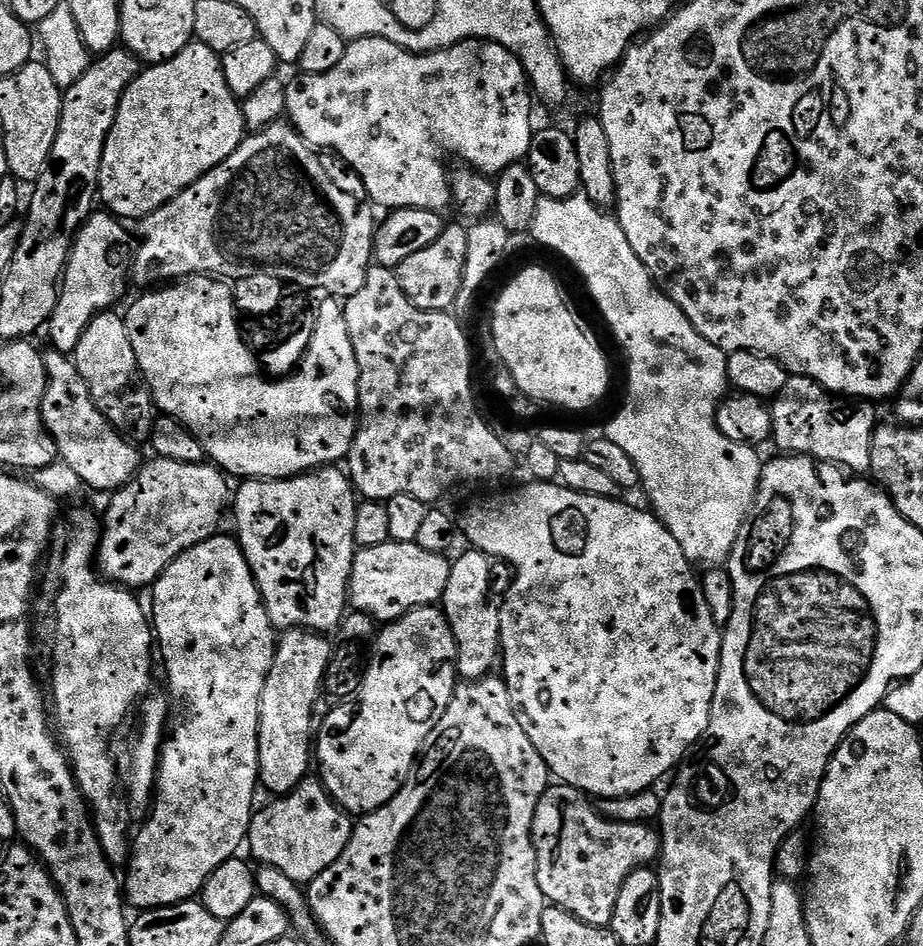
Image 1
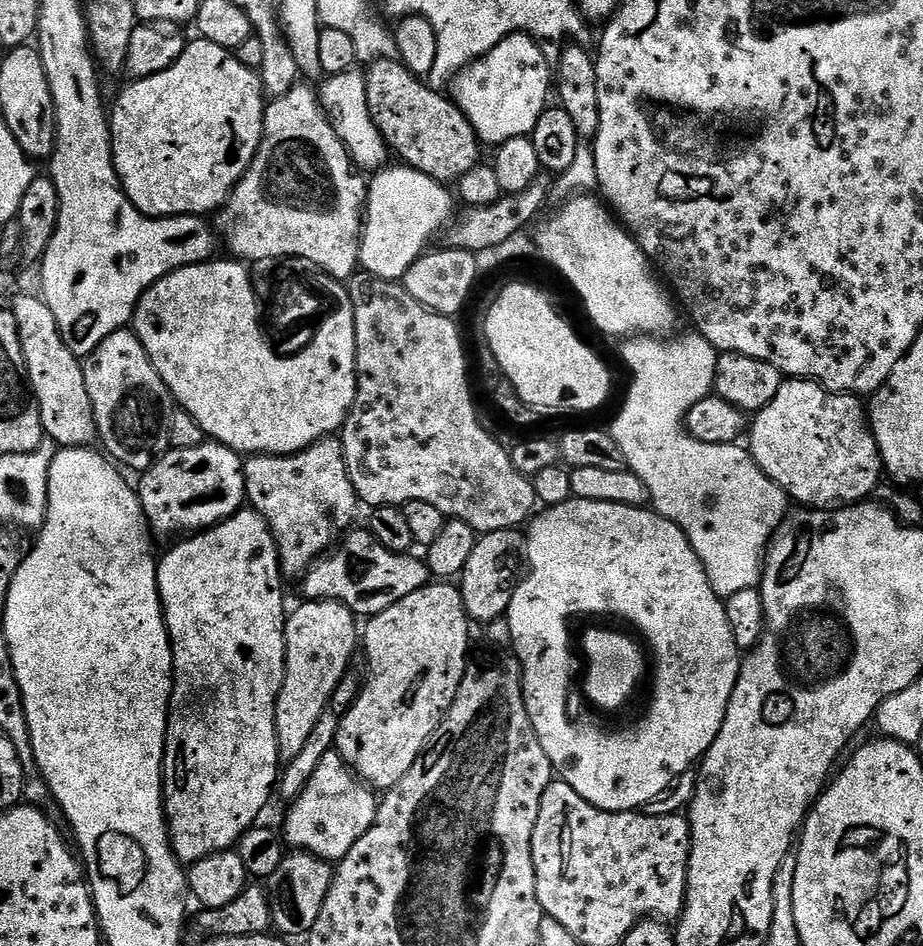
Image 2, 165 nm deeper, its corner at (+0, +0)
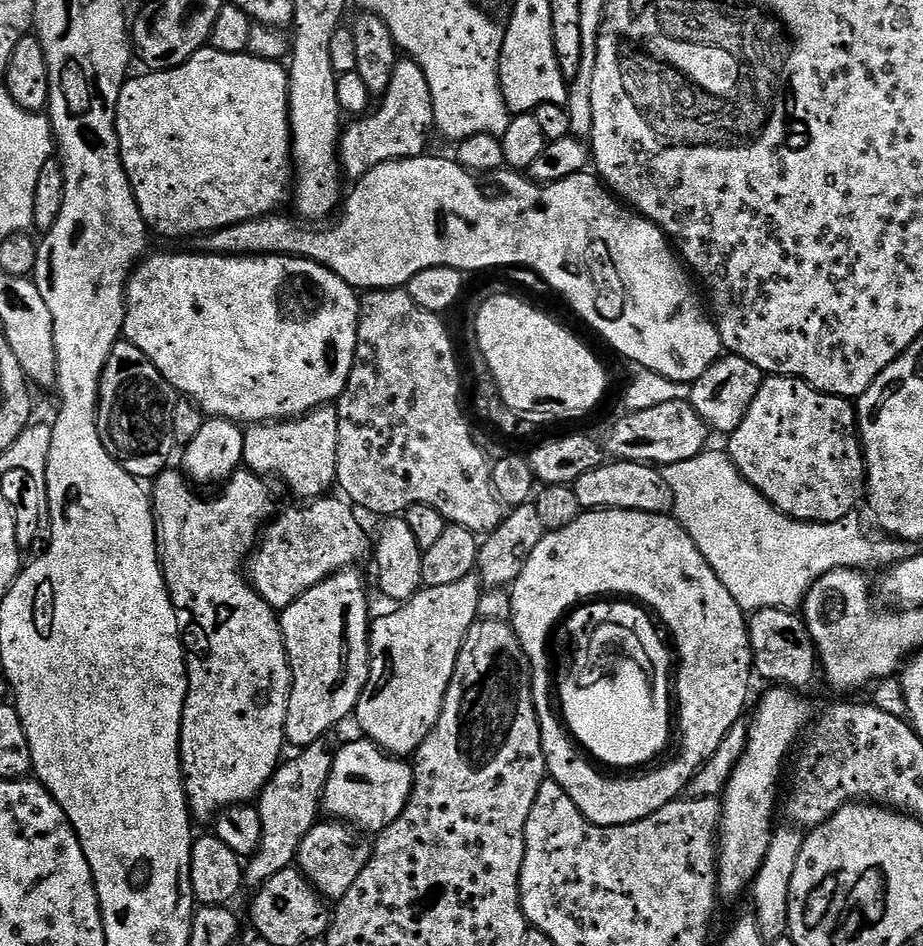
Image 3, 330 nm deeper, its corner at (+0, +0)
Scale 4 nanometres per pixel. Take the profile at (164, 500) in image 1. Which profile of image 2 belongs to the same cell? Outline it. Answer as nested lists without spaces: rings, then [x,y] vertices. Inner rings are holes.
[[[206,442],[202,446],[190,446],[190,450],[172,448],[156,461],[154,467],[139,477],[138,495],[149,529],[157,537],[180,534],[195,534],[205,528],[213,528],[223,520],[245,507],[246,482],[244,481],[244,460],[241,453],[230,450],[225,444]]]

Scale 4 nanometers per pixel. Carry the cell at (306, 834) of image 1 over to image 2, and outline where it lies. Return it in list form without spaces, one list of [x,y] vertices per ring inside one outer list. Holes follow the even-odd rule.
[[[329,750],[321,760],[317,759],[315,765],[314,774],[302,794],[287,805],[282,839],[289,849],[309,852],[329,862],[339,862],[350,846],[354,846],[354,842],[370,830],[376,817],[378,796],[335,750]]]

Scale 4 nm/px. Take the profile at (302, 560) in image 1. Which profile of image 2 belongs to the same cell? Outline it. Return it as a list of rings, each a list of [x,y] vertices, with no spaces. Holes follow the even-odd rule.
[[[340,438],[317,440],[301,452],[289,456],[247,457],[244,460],[244,481],[247,503],[268,524],[279,556],[280,570],[285,577],[303,577],[312,563],[337,543],[338,537],[349,527],[347,524],[351,522],[356,508],[358,509],[356,491],[350,482],[344,457],[344,442]]]

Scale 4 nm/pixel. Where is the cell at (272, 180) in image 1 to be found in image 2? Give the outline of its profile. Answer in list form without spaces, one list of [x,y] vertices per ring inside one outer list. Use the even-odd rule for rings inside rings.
[[[301,82],[290,90],[290,94],[282,94],[282,98],[272,100],[264,109],[264,137],[258,146],[258,154],[254,154],[254,162],[246,170],[246,174],[236,188],[230,194],[230,198],[224,203],[214,216],[214,231],[224,244],[229,248],[231,255],[237,261],[249,262],[248,260],[284,260],[287,256],[297,256],[300,260],[305,260],[308,264],[313,264],[316,268],[321,268],[324,272],[329,272],[336,280],[347,281],[356,275],[360,268],[360,238],[362,235],[362,217],[366,211],[366,180],[363,175],[358,174],[352,162],[352,155],[346,150],[346,146],[338,138],[334,126],[328,120],[328,115],[324,112],[324,107],[318,99],[318,92],[315,87],[311,88],[311,83]]]

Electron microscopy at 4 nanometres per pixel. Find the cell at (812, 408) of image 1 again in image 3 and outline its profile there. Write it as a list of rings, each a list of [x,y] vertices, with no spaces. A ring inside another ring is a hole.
[[[768,376],[754,398],[754,406],[742,418],[742,426],[728,437],[726,454],[741,476],[753,485],[774,508],[796,520],[825,524],[853,515],[856,503],[866,492],[864,450],[860,443],[856,404],[842,396],[831,396],[812,388],[805,380]]]

